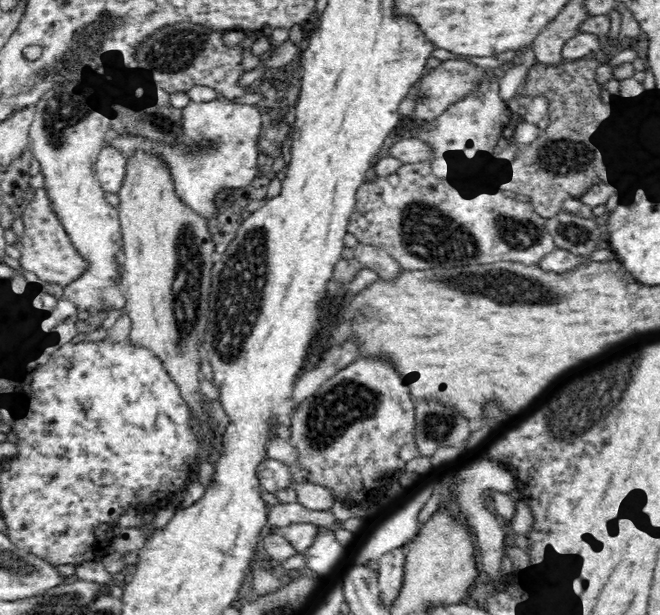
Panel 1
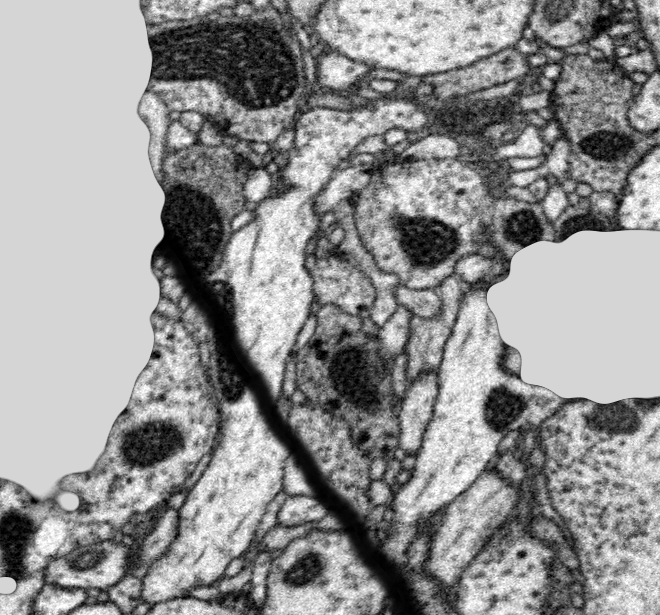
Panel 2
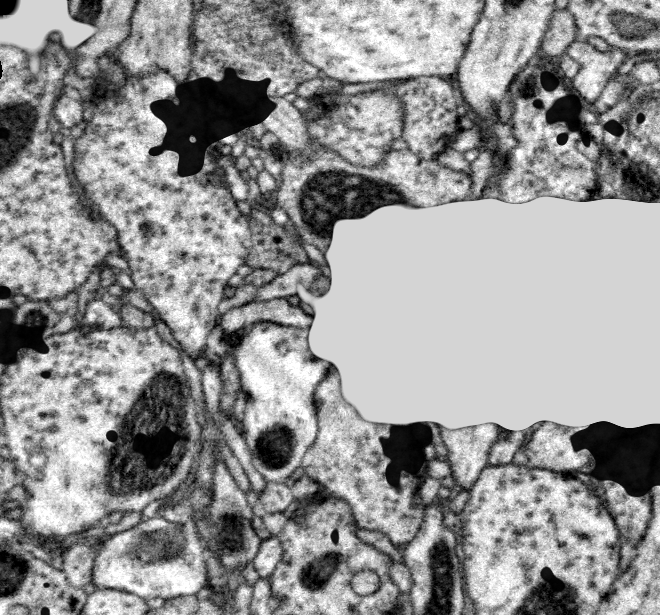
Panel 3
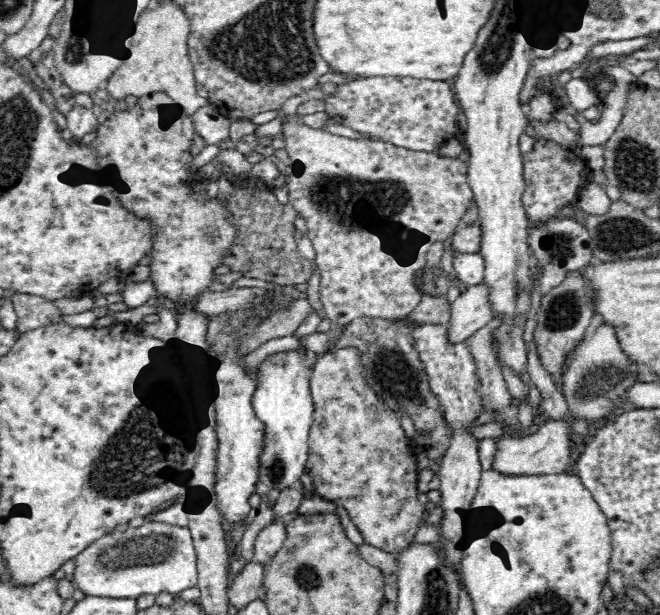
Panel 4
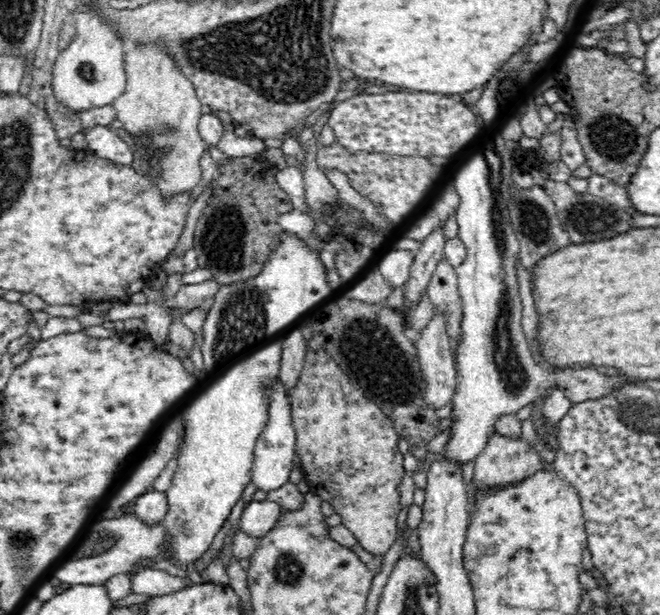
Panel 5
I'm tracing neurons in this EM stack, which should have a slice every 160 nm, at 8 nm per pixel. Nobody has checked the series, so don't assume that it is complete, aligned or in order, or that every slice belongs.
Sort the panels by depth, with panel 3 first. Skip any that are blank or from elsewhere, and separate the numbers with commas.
3, 4, 5, 2, 1

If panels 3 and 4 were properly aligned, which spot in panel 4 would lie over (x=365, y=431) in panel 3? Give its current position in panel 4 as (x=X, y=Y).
(x=365, y=431)

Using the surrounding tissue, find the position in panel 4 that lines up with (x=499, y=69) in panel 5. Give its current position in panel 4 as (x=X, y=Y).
(x=481, y=52)

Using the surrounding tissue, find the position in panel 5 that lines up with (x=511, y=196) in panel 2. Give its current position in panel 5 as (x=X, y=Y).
(x=503, y=173)

